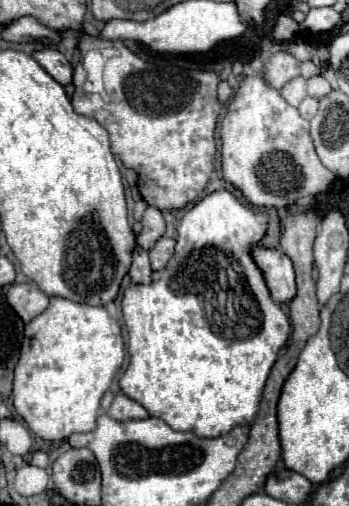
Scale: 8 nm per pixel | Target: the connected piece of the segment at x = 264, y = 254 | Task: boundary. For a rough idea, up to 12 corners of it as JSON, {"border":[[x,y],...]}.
{"border":[[256,245],[252,259],[276,303],[296,291],[294,267],[280,249]]}

